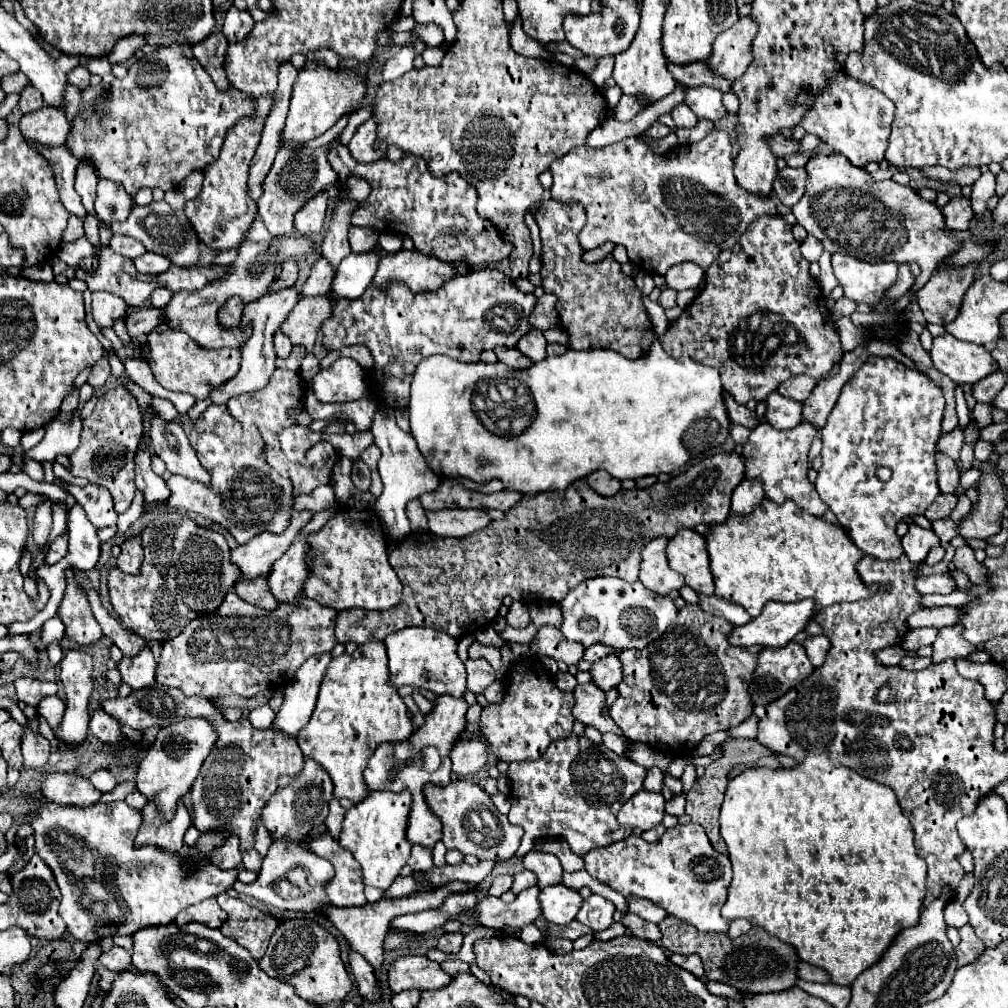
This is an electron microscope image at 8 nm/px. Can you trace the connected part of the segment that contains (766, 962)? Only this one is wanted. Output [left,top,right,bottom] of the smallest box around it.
[659,915,799,993]

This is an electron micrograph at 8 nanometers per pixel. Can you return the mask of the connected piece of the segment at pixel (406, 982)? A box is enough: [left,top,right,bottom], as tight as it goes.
[387,955,451,993]

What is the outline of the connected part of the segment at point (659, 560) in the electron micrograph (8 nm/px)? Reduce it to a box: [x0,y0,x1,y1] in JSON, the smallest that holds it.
[639,537,685,595]

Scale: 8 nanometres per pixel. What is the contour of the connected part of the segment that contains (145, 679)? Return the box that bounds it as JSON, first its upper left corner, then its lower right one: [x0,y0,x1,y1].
[117,649,157,689]

